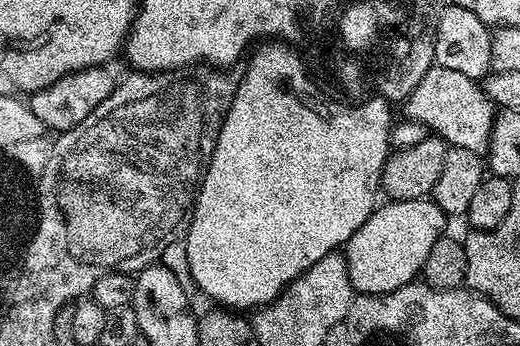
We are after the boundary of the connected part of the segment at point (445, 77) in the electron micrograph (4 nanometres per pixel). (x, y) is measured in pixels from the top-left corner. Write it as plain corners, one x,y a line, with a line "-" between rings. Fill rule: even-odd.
432,66
425,78
417,82
417,90
407,96
402,108
402,115
406,119
421,122
421,126
447,141
450,147
480,154
486,153
491,147
491,131
495,125
497,106
483,91
480,81
465,78
465,74
460,74
458,70

